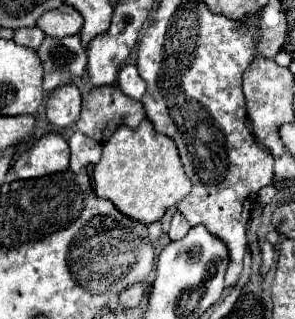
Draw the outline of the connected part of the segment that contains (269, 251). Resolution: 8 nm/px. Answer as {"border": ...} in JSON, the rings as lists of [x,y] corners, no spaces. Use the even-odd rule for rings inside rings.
{"border":[[[266,238],[261,239],[260,243],[260,249],[262,253],[262,265],[260,272],[263,279],[265,279],[273,266],[276,249],[267,241]]]}

